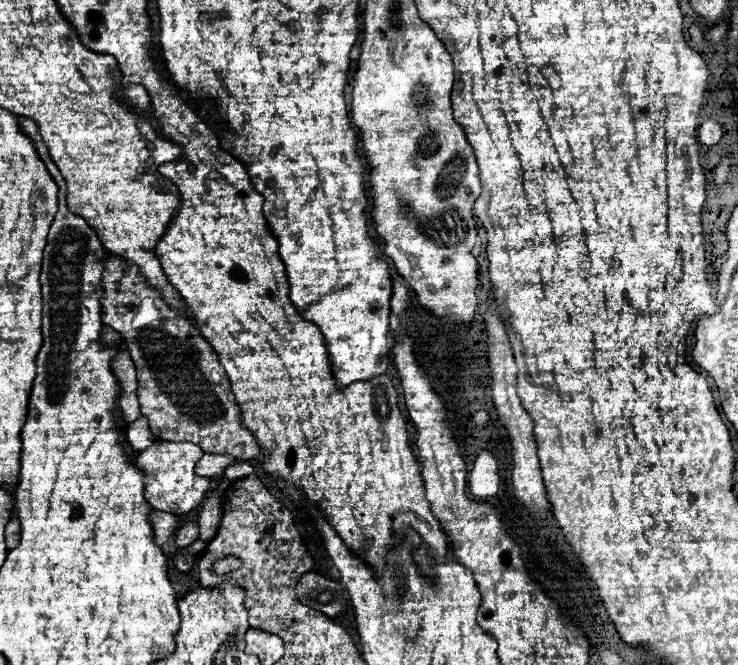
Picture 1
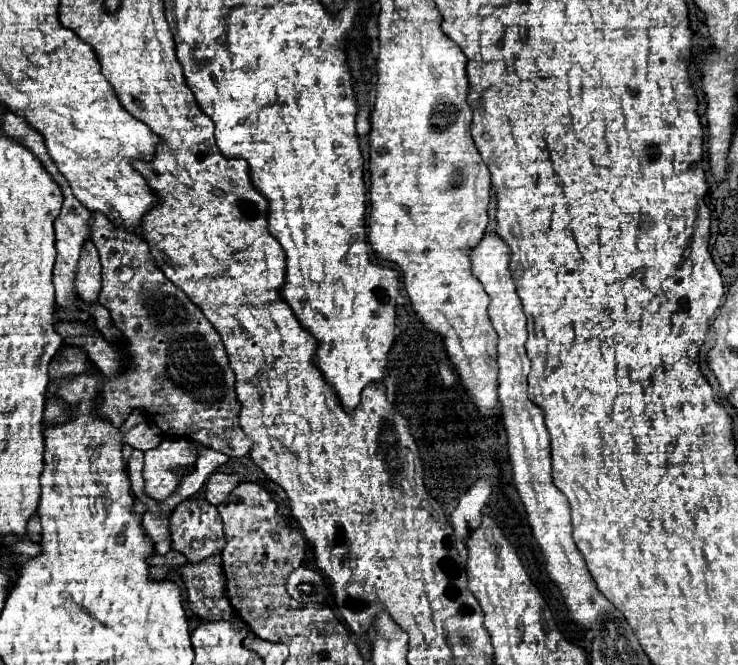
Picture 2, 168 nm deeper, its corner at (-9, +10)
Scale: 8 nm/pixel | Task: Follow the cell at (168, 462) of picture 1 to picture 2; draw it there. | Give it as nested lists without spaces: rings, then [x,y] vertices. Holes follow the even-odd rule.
[[[164,438],[156,448],[144,454],[144,480],[146,494],[158,502],[170,498],[184,470],[192,468],[198,458],[198,450],[202,446],[198,442],[186,438]]]

